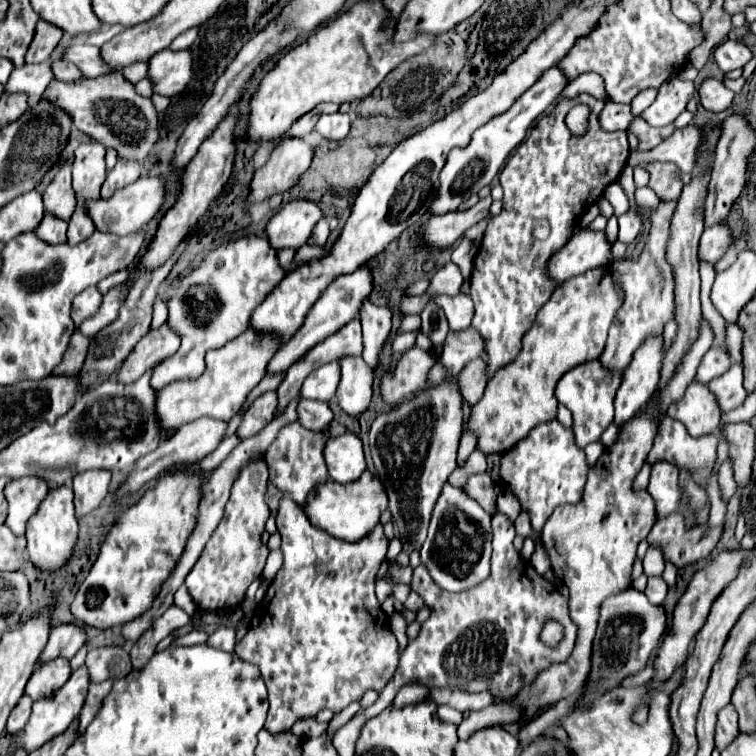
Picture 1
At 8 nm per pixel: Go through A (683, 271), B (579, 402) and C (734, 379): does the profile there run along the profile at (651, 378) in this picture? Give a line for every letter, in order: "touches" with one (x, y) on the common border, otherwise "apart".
A: touches (660, 371)
B: touches (615, 394)
C: apart

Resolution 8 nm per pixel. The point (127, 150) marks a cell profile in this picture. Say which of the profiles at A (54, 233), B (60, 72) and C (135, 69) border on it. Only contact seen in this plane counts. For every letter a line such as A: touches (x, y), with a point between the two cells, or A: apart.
A: apart
B: touches (68, 82)
C: touches (126, 78)

